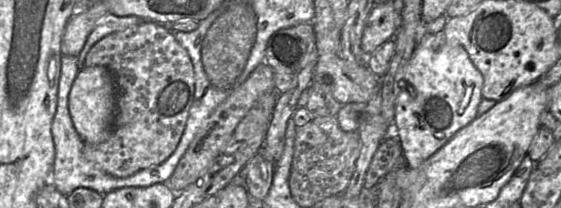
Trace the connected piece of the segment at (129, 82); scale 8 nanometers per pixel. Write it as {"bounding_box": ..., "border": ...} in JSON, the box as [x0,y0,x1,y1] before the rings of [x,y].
{"bounding_box":[84,21,195,178],"border":[[[144,21],[99,40],[87,53],[84,67],[103,66],[113,76],[115,84],[112,130],[102,143],[85,143],[84,157],[101,171],[125,178],[139,170],[159,165],[176,149],[194,99],[195,77],[192,61],[187,51],[175,39],[168,26],[153,21]]]}

